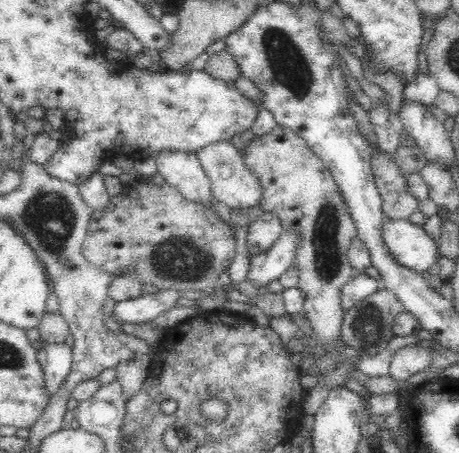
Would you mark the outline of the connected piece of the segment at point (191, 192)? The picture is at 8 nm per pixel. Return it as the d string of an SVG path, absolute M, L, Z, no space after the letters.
M163 151L154 160L166 183L177 189L185 199L212 206L211 181L194 152Z

